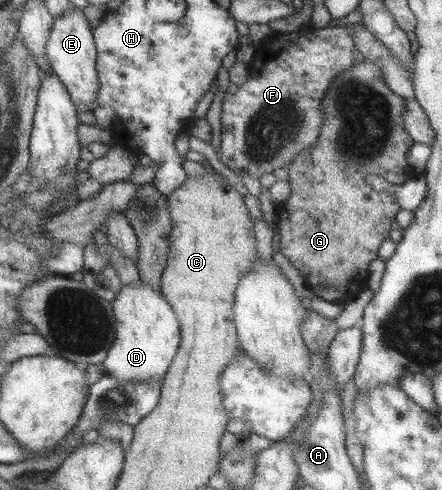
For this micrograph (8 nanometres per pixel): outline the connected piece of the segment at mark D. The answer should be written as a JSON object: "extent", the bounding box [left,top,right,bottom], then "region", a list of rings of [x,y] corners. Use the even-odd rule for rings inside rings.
{"extent":[103,281,181,381],"region":[[[143,281],[132,285],[123,285],[112,303],[117,321],[115,323],[116,336],[103,361],[104,374],[114,376],[120,381],[163,381],[181,342],[180,322],[177,320],[172,306],[166,301],[161,291],[156,291],[153,285],[148,285]]]}

